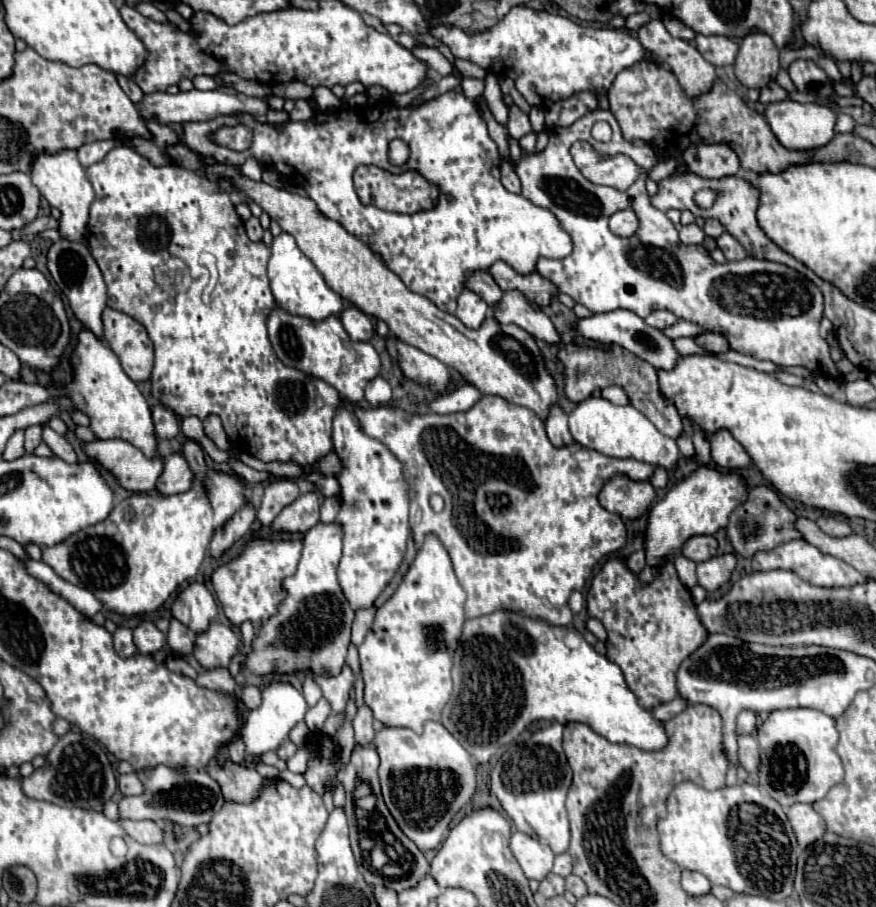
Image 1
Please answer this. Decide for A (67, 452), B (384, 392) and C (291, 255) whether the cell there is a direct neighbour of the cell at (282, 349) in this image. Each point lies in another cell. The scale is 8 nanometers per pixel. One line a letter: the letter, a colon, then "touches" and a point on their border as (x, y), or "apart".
A: apart
B: touches (367, 384)
C: touches (305, 316)

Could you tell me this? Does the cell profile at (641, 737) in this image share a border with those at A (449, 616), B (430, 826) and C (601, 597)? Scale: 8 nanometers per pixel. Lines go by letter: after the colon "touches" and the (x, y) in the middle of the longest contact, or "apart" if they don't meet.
A: touches (451, 670)
B: touches (455, 739)
C: touches (626, 682)

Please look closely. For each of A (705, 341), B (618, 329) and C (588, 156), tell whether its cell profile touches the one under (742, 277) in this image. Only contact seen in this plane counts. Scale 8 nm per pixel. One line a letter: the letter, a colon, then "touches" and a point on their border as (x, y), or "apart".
A: touches (719, 334)
B: touches (621, 308)
C: touches (592, 182)

